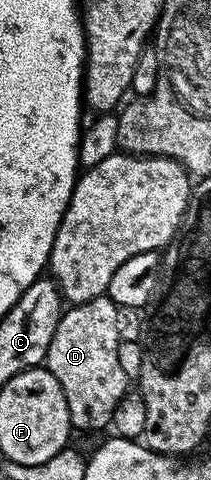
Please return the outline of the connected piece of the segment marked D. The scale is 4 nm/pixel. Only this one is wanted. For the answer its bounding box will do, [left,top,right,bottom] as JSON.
[46,295,128,430]

